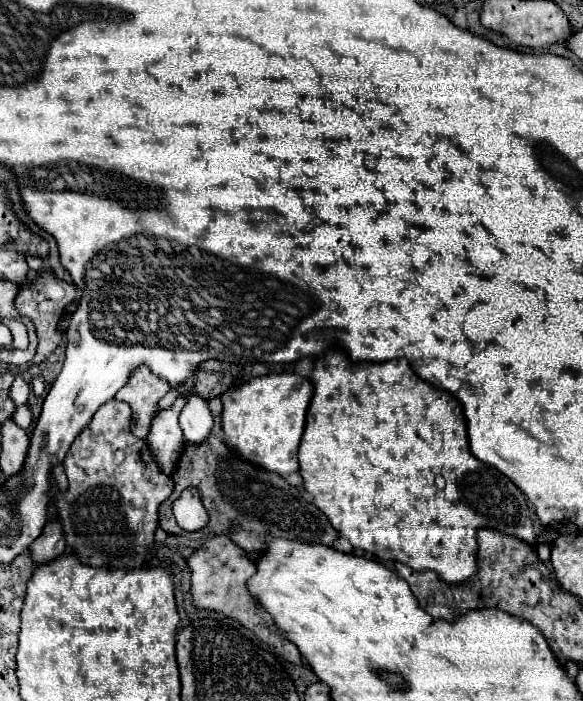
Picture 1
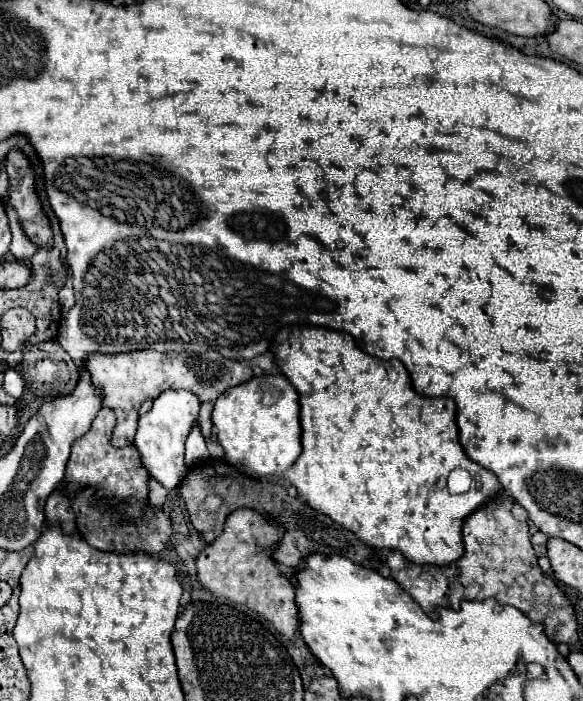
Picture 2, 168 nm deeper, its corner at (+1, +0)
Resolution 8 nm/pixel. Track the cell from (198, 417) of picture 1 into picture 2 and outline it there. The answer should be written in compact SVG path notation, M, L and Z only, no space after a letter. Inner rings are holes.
M194 423L190 429L190 435L186 439L186 465L196 465L200 461L208 459L208 449L206 449L206 441L204 435L200 431L200 425Z

